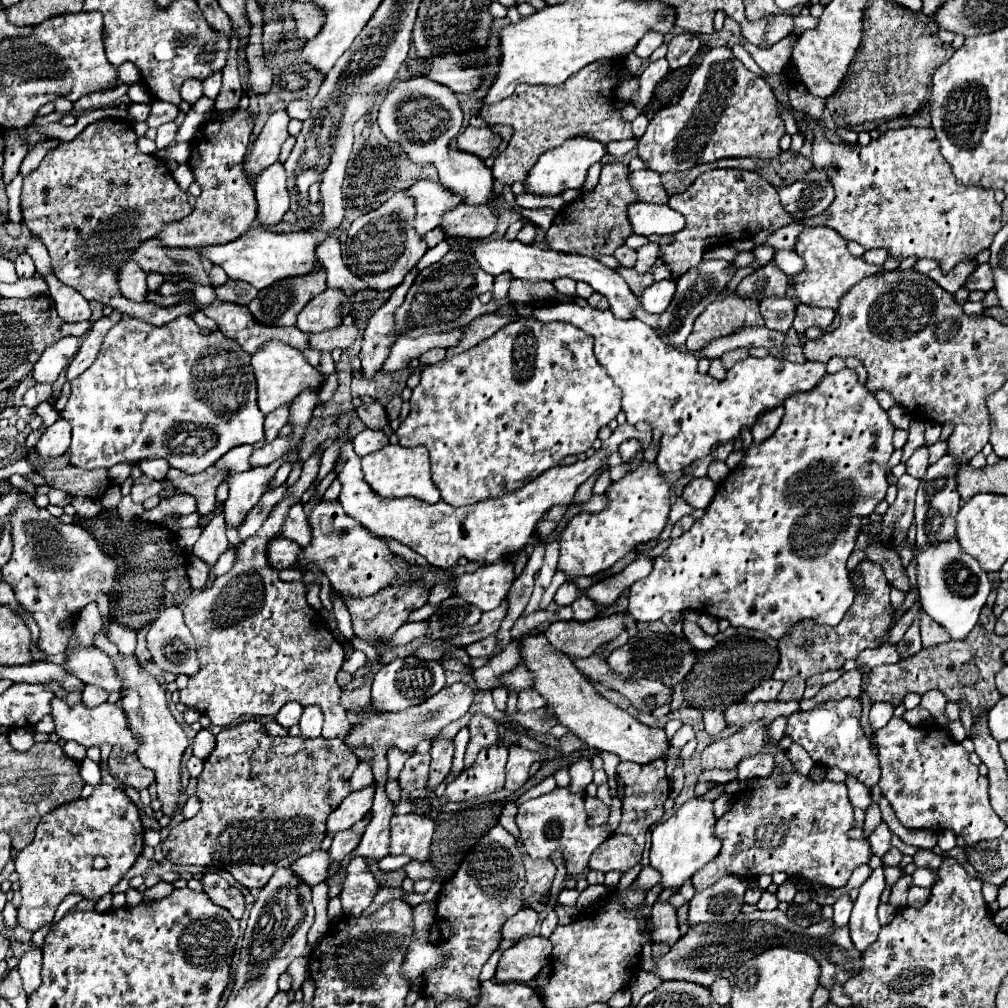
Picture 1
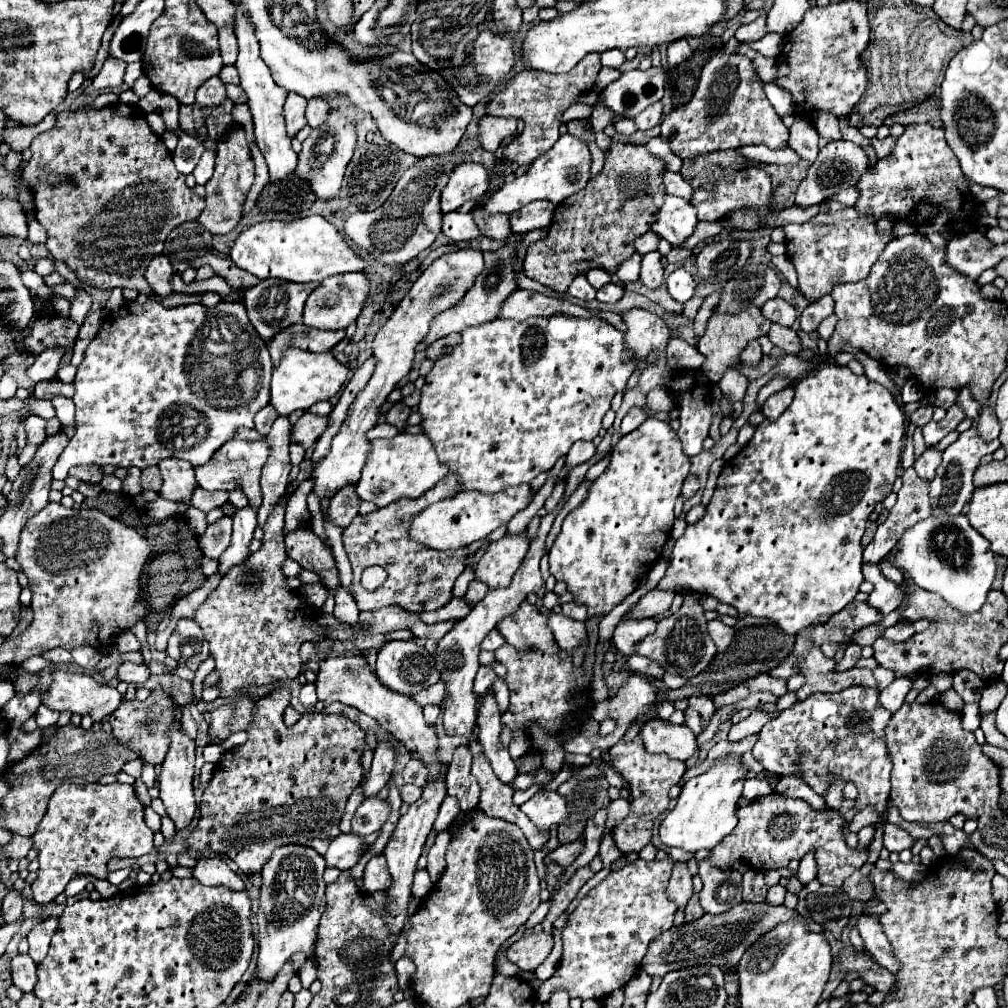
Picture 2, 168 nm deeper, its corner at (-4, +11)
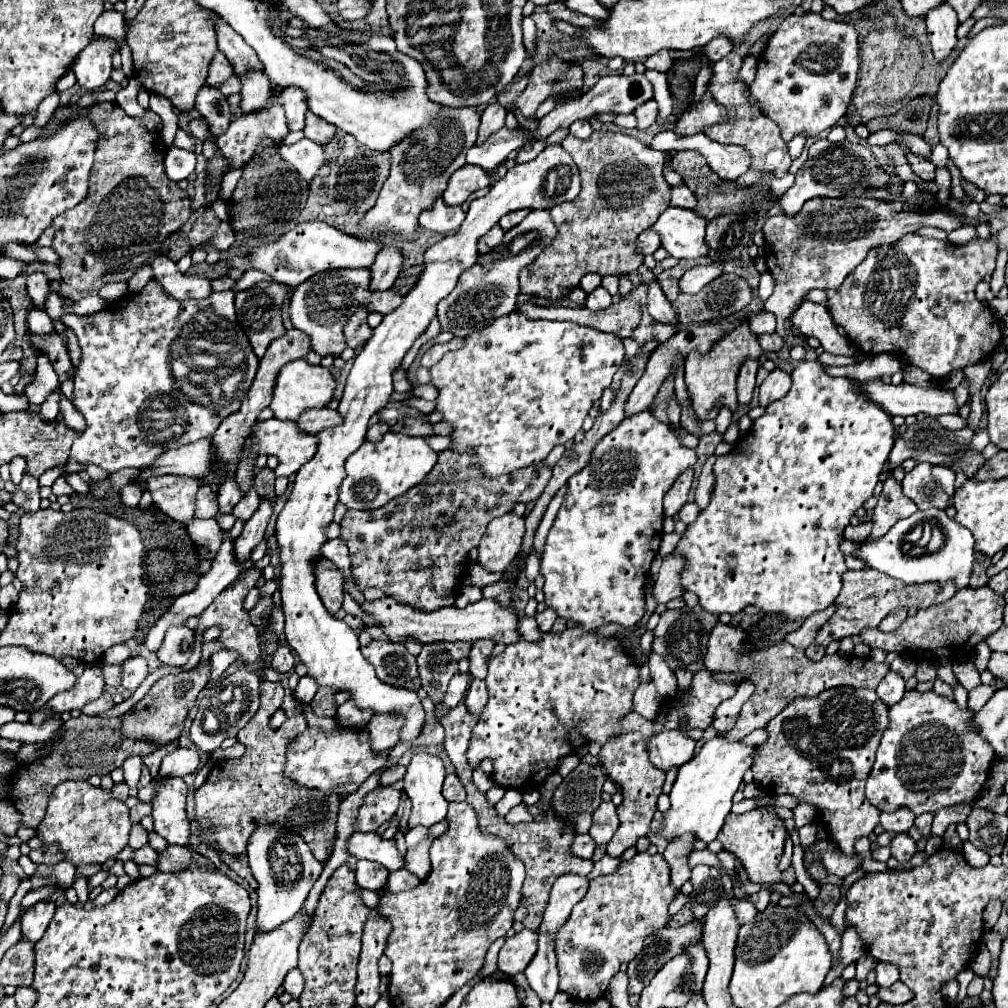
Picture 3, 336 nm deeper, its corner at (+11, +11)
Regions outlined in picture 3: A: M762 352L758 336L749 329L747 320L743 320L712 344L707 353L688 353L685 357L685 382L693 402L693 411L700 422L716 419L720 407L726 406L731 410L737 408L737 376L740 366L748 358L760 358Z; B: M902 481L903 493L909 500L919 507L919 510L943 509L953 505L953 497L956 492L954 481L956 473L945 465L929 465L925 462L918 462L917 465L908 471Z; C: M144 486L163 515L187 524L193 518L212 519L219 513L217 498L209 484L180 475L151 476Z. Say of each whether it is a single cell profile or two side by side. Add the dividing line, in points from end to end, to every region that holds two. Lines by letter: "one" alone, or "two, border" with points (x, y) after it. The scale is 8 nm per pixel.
A: one
B: two, border (931, 466), (931, 476), (947, 495), (948, 505)
C: two, border (201, 483), (195, 495), (193, 517)

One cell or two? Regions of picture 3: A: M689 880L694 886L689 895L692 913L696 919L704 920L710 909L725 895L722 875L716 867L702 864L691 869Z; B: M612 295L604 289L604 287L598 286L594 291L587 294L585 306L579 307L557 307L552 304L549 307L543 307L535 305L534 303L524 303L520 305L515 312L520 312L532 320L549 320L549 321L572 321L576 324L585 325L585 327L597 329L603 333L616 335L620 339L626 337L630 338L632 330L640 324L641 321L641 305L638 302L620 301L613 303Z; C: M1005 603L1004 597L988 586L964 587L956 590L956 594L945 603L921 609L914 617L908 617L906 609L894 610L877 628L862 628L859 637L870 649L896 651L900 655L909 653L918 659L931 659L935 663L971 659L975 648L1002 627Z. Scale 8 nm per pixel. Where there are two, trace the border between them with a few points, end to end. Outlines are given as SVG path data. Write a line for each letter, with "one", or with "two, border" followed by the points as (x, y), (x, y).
A: one
B: two, border (612, 304), (598, 311), (593, 311), (584, 306)
C: two, border (907, 616), (900, 626), (891, 632), (883, 632), (876, 628)

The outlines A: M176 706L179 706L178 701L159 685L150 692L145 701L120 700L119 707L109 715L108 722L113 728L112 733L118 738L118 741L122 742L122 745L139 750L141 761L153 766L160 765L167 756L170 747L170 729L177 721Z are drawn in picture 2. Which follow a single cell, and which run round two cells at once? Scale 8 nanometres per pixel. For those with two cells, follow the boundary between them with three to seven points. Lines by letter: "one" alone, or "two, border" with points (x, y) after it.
A: one

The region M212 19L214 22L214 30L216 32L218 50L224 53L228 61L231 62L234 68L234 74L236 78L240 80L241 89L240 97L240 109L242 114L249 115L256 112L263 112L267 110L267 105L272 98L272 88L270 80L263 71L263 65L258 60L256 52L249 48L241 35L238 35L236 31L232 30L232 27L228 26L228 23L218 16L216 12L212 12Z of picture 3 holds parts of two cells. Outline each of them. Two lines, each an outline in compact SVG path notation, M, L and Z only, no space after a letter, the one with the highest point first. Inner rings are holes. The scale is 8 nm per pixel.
M212 12L214 30L216 32L218 50L224 53L234 68L234 74L242 74L249 69L263 70L256 52L249 48L241 35L232 30L228 23Z
M249 69L242 74L235 74L240 80L240 109L242 114L249 115L267 110L272 98L270 80L263 70Z

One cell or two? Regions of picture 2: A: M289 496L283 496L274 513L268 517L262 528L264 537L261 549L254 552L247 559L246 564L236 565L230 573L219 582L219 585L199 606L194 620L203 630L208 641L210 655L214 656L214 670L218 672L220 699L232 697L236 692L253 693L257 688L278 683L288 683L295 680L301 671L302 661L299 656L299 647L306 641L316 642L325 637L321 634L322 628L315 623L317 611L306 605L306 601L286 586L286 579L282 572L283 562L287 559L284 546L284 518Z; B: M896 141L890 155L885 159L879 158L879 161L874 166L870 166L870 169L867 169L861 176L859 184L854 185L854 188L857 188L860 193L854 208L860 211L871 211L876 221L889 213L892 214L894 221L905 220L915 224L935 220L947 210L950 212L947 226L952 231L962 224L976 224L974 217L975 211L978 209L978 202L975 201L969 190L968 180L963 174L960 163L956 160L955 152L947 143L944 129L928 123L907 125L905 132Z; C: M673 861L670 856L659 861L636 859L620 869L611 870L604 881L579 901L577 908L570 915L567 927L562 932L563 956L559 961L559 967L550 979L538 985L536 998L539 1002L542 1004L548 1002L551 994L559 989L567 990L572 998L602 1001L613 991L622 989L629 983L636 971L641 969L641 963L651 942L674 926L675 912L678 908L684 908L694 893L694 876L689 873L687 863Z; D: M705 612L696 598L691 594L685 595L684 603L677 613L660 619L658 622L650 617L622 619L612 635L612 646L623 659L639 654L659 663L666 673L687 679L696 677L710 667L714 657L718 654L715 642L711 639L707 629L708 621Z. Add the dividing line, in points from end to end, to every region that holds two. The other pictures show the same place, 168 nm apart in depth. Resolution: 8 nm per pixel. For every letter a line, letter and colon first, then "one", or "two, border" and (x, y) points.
A: one
B: one
C: two, border (674, 863), (667, 883), (667, 895), (677, 908)
D: two, border (658, 622), (654, 631), (635, 647), (636, 653)

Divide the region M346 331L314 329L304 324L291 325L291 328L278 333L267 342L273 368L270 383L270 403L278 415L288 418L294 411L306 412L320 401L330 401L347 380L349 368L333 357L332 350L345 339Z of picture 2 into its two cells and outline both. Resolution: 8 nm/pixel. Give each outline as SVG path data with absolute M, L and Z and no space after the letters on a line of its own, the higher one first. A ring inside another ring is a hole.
M304 324L291 325L291 328L278 333L278 336L267 342L272 365L278 366L283 353L290 348L297 348L310 353L332 352L333 348L345 339L346 331L339 329L337 331L314 329Z
M290 348L283 353L278 366L273 368L270 383L270 403L278 415L288 418L294 411L306 412L320 401L330 401L347 380L349 368L341 364L332 352L310 353Z

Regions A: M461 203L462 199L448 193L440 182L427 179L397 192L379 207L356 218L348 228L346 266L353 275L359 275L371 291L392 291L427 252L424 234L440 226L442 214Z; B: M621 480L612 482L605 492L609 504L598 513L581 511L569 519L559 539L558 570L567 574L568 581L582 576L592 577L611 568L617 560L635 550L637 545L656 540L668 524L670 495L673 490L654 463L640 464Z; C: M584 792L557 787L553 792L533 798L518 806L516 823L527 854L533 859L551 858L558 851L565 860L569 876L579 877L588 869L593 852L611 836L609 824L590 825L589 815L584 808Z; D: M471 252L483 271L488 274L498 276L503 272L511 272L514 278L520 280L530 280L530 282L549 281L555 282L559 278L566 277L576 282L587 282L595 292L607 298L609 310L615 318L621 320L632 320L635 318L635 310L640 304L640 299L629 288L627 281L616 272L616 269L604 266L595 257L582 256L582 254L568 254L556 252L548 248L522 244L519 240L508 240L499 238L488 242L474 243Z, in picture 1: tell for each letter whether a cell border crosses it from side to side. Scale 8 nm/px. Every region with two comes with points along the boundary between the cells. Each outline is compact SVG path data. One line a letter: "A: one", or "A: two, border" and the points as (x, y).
A: two, border (406, 191), (411, 198), (414, 208), (414, 229), (422, 237)
B: one
C: one
D: one

